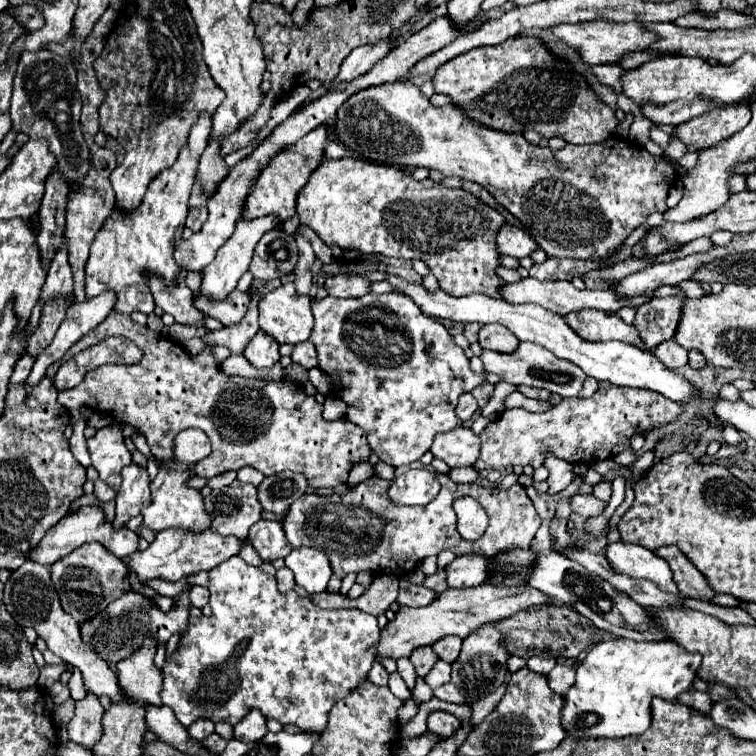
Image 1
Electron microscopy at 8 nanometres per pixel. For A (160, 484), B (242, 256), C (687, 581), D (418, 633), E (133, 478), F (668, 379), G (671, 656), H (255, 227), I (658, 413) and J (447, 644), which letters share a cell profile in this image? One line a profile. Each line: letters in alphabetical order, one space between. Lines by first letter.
A
B H
C
D
E
F
G
I
J

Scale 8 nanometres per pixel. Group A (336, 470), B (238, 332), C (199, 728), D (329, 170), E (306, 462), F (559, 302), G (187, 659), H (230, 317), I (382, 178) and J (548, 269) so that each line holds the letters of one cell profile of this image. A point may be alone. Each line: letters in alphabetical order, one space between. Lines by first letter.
A E
B
C
D I
F
G
H
J

